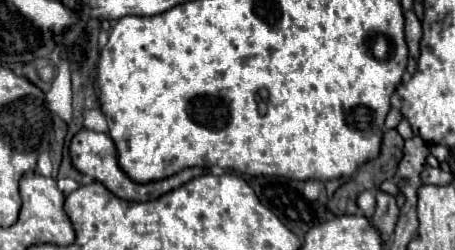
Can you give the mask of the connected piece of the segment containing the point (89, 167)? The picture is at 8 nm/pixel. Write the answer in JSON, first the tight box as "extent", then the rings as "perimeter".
{"extent":[69,130,207,202],"perimeter":[[[79,130],[73,138],[71,138],[71,146],[69,146],[69,154],[71,154],[71,164],[75,170],[79,170],[81,174],[89,174],[91,178],[95,178],[97,182],[101,182],[111,194],[115,194],[117,198],[123,198],[123,200],[135,200],[135,202],[147,202],[147,200],[155,200],[159,198],[161,194],[167,194],[179,186],[183,186],[185,182],[189,182],[191,178],[195,176],[201,176],[205,174],[207,170],[205,168],[185,168],[181,170],[179,174],[175,176],[169,176],[165,180],[157,180],[153,184],[137,184],[133,182],[117,164],[117,154],[115,154],[115,144],[113,140],[103,134],[103,132],[95,132],[95,130]]]}

